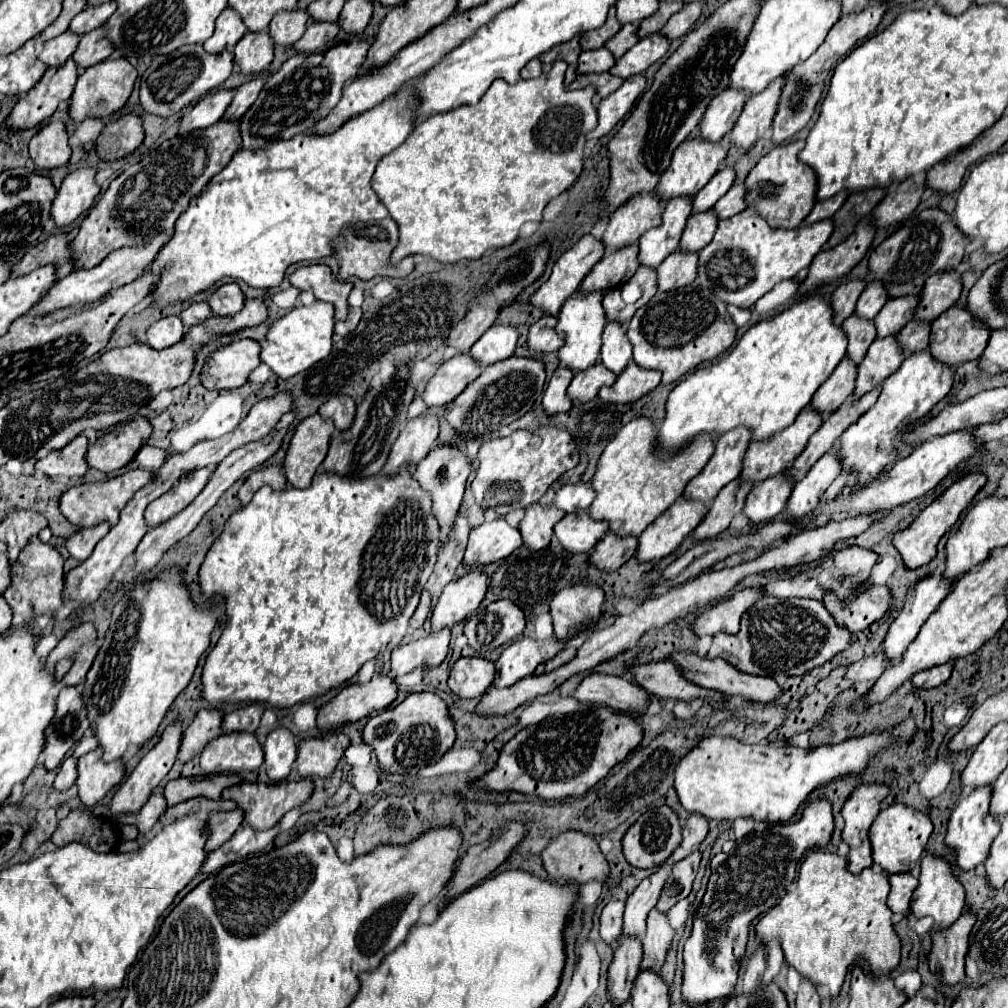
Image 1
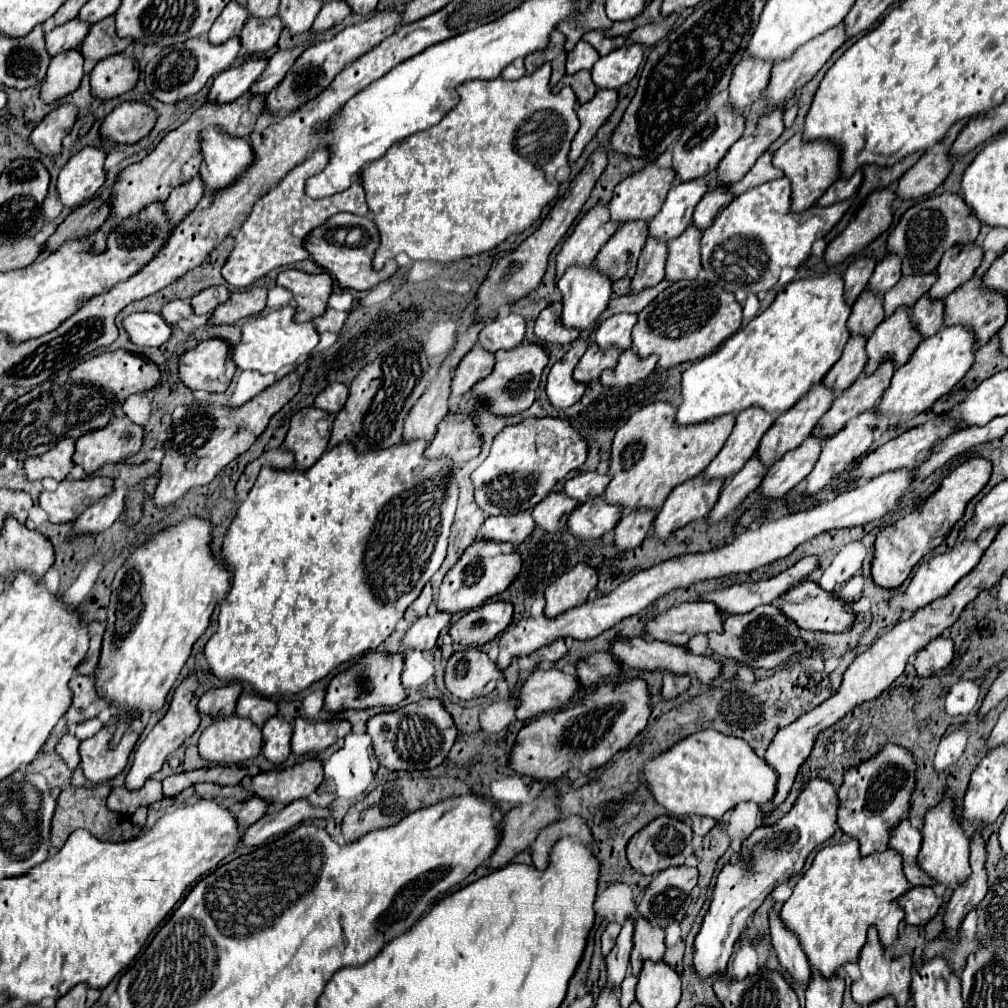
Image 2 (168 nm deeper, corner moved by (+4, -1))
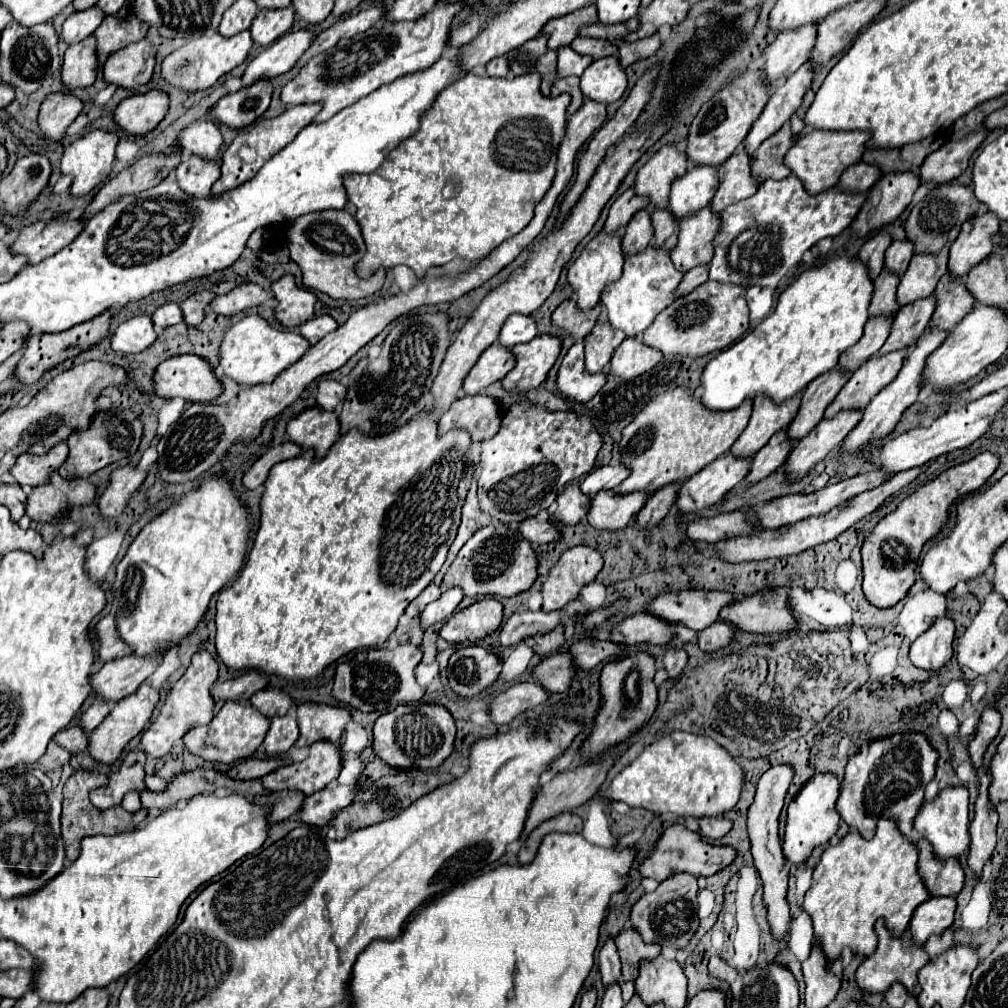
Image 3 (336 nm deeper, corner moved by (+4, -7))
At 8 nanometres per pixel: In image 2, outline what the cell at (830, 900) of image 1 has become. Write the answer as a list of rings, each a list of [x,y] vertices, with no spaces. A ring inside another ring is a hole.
[[[851,838],[845,844],[825,846],[817,852],[809,870],[793,888],[791,898],[783,904],[781,920],[799,936],[809,964],[829,978],[839,966],[857,960],[869,926],[877,926],[885,948],[895,942],[897,926],[905,916],[895,900],[909,890],[911,884],[903,874],[901,856],[895,850],[887,848],[879,858],[861,856],[859,842]]]

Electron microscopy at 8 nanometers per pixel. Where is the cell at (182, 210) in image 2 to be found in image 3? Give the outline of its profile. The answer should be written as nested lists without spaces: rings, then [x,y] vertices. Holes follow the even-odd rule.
[[[193,154],[185,156],[181,164],[175,168],[177,184],[185,194],[191,194],[193,198],[209,196],[209,190],[219,176],[221,176],[219,164],[203,162],[199,156]]]

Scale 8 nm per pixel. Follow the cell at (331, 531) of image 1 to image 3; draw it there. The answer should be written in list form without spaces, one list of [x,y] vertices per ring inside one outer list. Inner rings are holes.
[[[421,412],[413,422],[409,422],[401,430],[395,430],[379,438],[367,438],[359,430],[349,430],[329,448],[327,456],[321,460],[313,460],[313,452],[307,450],[293,460],[285,460],[273,466],[269,478],[265,480],[265,492],[259,502],[261,520],[253,540],[253,548],[247,554],[245,566],[241,568],[241,576],[229,588],[219,592],[215,616],[215,646],[217,656],[223,660],[223,664],[229,670],[255,670],[267,676],[281,676],[287,680],[313,680],[319,678],[331,662],[343,658],[345,654],[357,648],[381,648],[387,642],[389,634],[395,630],[397,620],[405,612],[409,602],[415,600],[433,582],[435,574],[445,562],[451,542],[455,540],[455,528],[461,522],[461,506],[465,502],[473,476],[473,460],[467,452],[469,446],[469,434],[463,430],[451,430],[439,438],[437,422],[433,420],[433,416]],[[415,476],[423,476],[423,484],[409,484]]]

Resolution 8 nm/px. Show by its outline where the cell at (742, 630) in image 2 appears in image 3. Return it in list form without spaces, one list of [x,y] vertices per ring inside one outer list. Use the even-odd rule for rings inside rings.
[[[719,620],[719,622],[715,622],[709,628],[705,628],[705,630],[699,632],[699,648],[703,652],[713,654],[713,652],[729,646],[735,640],[737,632],[739,630],[735,626],[729,626],[729,622],[721,622]]]

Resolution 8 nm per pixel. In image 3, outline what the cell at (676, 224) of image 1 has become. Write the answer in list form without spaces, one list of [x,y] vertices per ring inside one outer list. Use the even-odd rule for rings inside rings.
[[[699,166],[689,170],[685,176],[677,178],[671,188],[671,198],[669,198],[669,212],[677,222],[681,218],[693,216],[697,210],[705,208],[713,194],[717,192],[719,186],[719,176],[717,168],[713,166]]]

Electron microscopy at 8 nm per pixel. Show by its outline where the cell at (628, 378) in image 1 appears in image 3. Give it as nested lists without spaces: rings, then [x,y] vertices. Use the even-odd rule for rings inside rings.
[[[625,338],[611,358],[609,372],[617,378],[637,378],[661,360],[661,352],[645,346],[637,338]]]

